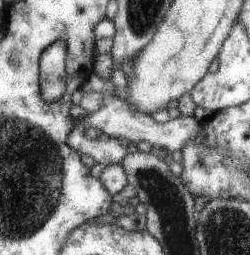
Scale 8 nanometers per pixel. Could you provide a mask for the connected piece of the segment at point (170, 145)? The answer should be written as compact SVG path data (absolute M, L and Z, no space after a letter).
M104 93L105 96L102 107L98 111L93 111L86 115L80 123L84 128L94 127L104 131L108 137L120 137L120 139L129 140L136 145L140 142L148 142L150 145L164 148L171 153L180 153L182 147L202 129L203 122L197 121L194 116L181 115L175 119L169 119L165 123L156 122L151 115L144 115L136 111L128 101L121 99L117 95Z

